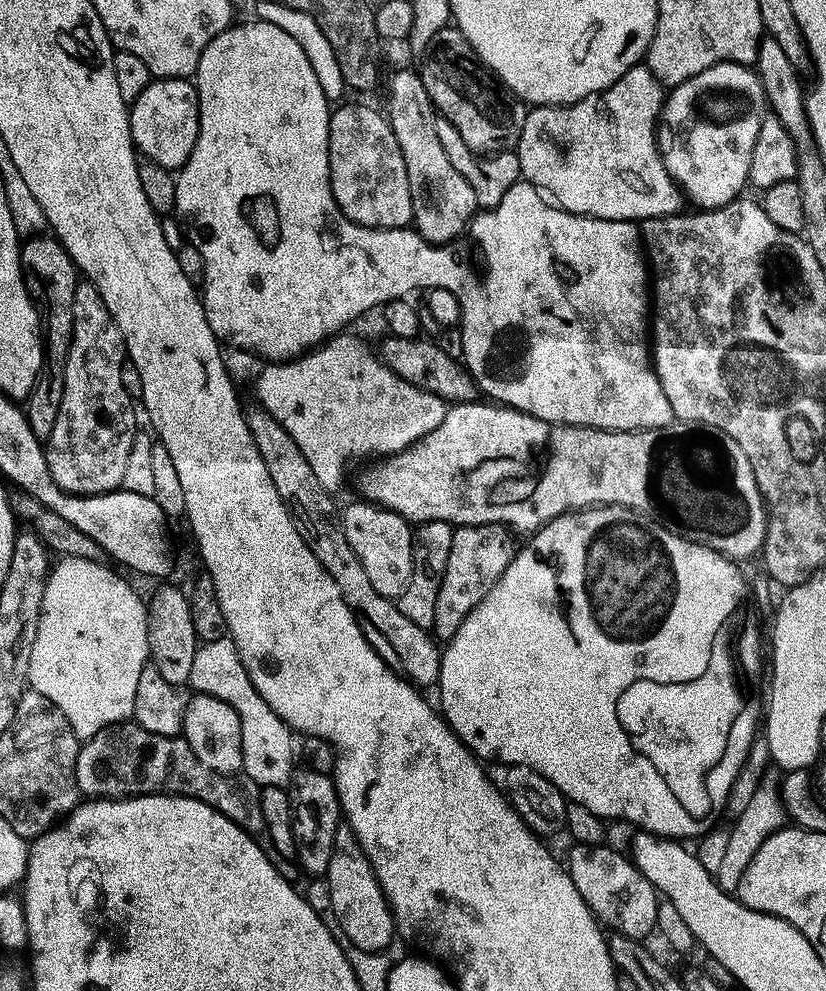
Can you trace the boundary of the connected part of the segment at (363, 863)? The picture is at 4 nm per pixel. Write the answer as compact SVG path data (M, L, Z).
M344 826L337 831L336 841L334 842L334 852L330 858L330 870L326 877L328 883L328 900L332 903L332 912L336 915L336 920L340 923L339 931L344 931L343 939L349 945L358 950L366 950L367 952L387 952L393 946L392 939L397 939L396 919L392 917L392 908L388 905L386 894L382 890L382 886L378 882L378 878L374 874L374 870L370 866L370 862L366 858L366 854L362 850L362 846L358 842L358 838L353 834L351 828Z

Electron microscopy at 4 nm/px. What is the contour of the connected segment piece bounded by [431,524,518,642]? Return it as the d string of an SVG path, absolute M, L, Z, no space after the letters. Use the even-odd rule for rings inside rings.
M503 524L456 528L454 546L450 546L450 558L442 577L438 594L438 611L434 614L434 626L431 631L437 641L450 642L466 626L466 618L486 602L490 590L498 586L502 574L510 570L518 551L518 543L513 529Z

